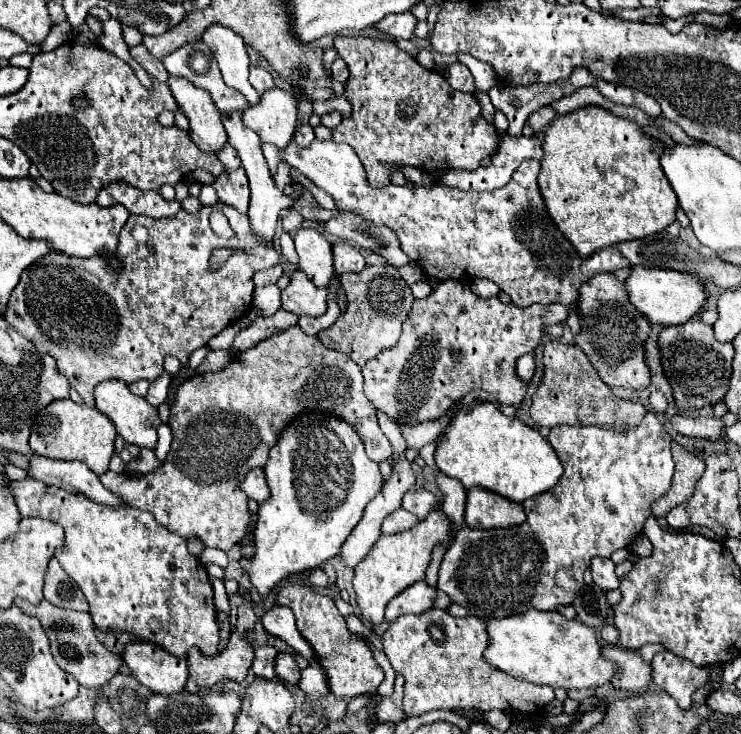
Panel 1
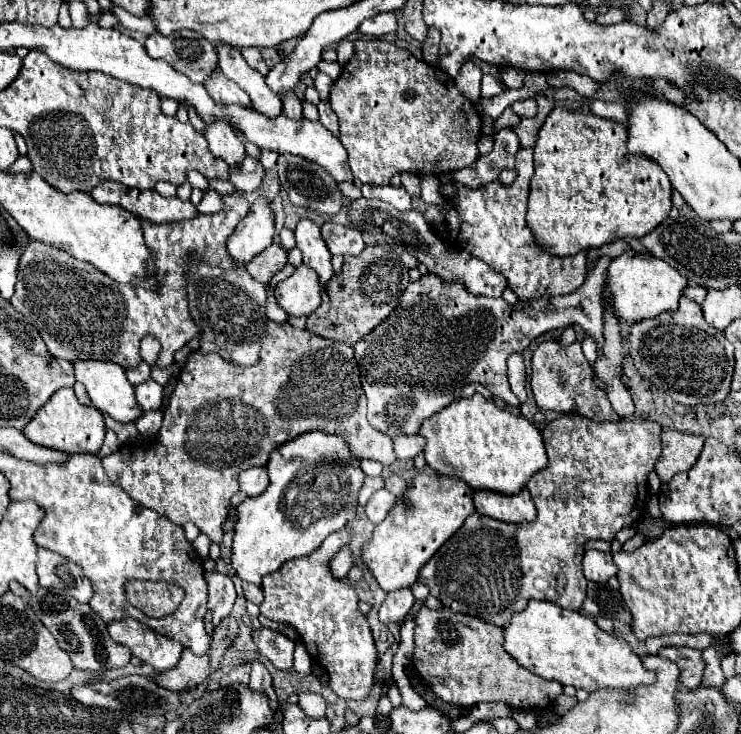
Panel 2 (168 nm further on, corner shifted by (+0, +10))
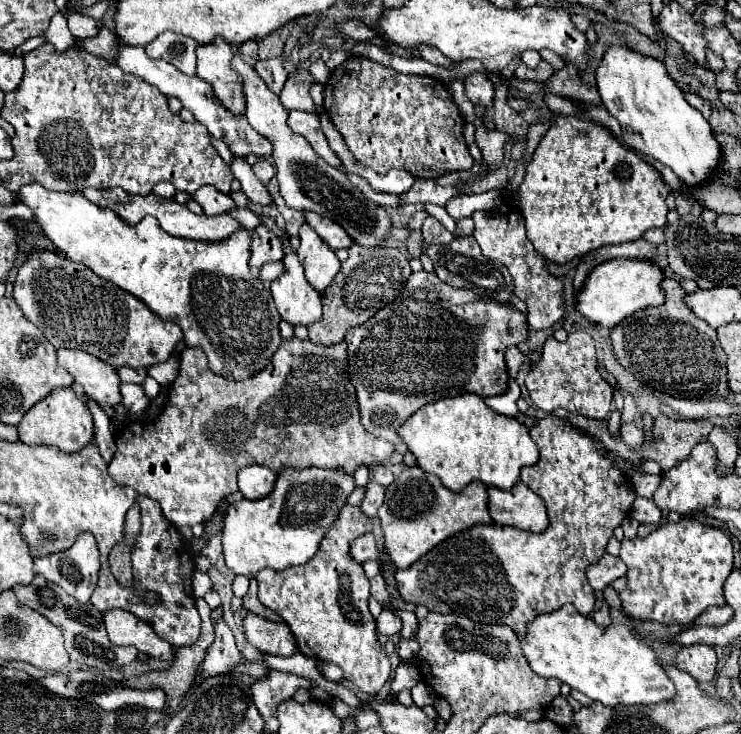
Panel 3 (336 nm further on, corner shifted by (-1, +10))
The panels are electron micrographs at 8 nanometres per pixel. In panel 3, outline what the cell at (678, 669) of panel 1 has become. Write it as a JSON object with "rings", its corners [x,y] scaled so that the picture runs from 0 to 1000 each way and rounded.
{"rings":[[[931,879],[918,884],[912,909],[931,917],[942,931],[961,928],[966,920],[966,890],[958,879]]]}

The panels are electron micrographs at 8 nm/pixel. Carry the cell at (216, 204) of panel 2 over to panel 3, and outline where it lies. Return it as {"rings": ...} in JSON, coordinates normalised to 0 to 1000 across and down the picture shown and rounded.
{"rings":[[[316,282],[316,285],[310,285],[310,287],[308,287],[308,293],[310,293],[310,296],[316,296],[316,298],[321,298],[321,301],[324,301],[324,307],[329,307],[332,312],[335,312],[335,309],[337,309],[337,312],[348,309],[348,296],[345,296],[337,285]]]}

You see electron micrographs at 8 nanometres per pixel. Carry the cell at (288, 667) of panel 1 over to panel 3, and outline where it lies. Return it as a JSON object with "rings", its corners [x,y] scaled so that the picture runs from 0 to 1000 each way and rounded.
{"rings":[[[335,838],[329,843],[332,871],[359,892],[391,895],[399,890],[399,873],[389,851],[370,849],[348,838]]]}

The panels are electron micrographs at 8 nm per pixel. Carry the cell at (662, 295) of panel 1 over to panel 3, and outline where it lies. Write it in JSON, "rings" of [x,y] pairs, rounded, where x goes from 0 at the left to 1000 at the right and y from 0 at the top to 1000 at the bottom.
{"rings":[[[826,353],[818,356],[794,375],[788,394],[777,402],[777,421],[796,437],[812,446],[831,446],[837,437],[850,432],[856,424],[872,418],[888,418],[899,410],[893,383],[896,369],[874,353]]]}

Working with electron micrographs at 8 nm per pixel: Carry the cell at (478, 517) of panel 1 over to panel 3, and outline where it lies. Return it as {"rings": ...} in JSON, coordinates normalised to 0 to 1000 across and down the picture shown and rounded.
{"rings":[[[699,655],[688,669],[659,663],[659,696],[667,713],[731,723],[740,718],[740,702],[731,680]]]}

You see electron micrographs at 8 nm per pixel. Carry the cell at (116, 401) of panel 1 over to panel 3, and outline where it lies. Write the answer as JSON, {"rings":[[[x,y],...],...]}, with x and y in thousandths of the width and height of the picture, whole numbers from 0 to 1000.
{"rings":[[[78,475],[78,492],[121,544],[148,554],[165,549],[162,514],[146,495],[105,475]]]}

